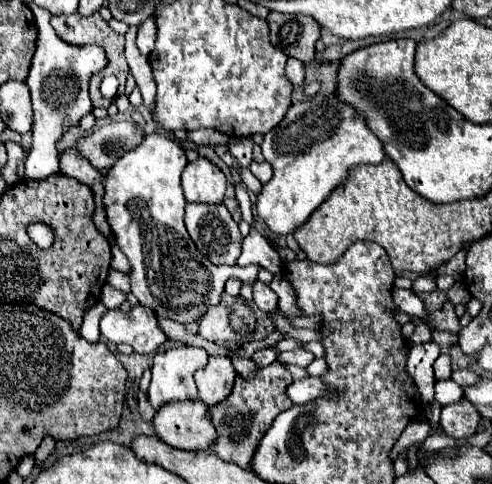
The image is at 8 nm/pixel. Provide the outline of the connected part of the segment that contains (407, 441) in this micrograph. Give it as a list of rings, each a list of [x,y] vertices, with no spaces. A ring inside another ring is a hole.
[[[414,421],[410,423],[400,435],[389,457],[394,461],[404,449],[407,450],[414,443],[423,443],[432,433],[433,429],[428,422]]]

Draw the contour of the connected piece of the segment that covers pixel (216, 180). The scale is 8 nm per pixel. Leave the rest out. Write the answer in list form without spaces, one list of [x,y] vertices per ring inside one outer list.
[[[199,157],[195,163],[189,163],[185,167],[181,185],[189,203],[219,205],[225,197],[227,179],[217,165],[213,165],[205,157]]]

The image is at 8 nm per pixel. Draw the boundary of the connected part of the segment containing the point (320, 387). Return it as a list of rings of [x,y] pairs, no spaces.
[[[305,377],[301,381],[293,381],[287,387],[287,397],[293,401],[293,405],[305,405],[325,393],[325,385],[319,381],[319,377]]]

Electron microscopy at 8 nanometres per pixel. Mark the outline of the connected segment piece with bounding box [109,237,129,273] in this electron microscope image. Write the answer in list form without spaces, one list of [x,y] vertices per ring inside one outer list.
[[[109,237],[109,241],[111,241],[111,253],[113,253],[113,261],[111,261],[111,267],[113,267],[113,269],[119,269],[119,271],[123,271],[123,273],[127,273],[127,271],[129,271],[129,263],[127,263],[127,257],[123,255],[123,251],[119,249],[119,245],[115,243],[115,239],[113,239],[113,237]]]

